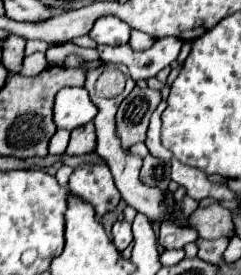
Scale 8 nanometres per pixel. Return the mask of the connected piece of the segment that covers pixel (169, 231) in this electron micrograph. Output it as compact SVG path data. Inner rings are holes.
M160 226L160 234L158 234L158 242L164 250L172 250L172 248L184 248L190 242L196 242L198 232L194 228L190 230L178 230L178 226Z

